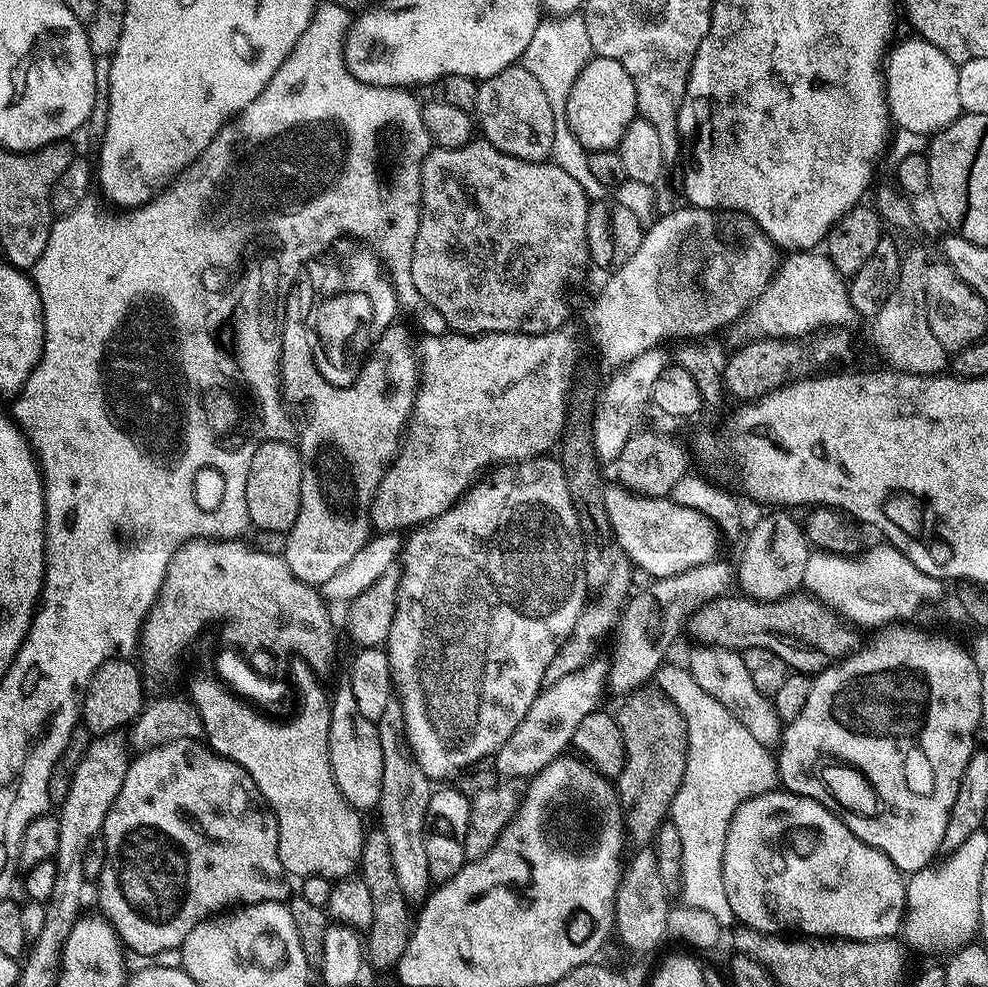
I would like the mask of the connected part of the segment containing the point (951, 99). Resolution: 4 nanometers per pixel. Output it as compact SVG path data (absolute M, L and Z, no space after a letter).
M919 38L904 40L896 49L893 47L886 56L886 95L888 97L888 115L896 128L914 130L917 134L931 137L946 126L950 126L962 115L958 98L958 74L960 69L938 46Z

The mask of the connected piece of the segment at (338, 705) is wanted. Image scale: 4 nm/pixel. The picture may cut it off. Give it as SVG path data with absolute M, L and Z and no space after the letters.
M340 682L336 689L331 689L332 713L330 714L330 730L328 731L328 757L334 774L334 782L338 790L342 790L342 798L350 802L357 812L367 813L367 808L375 809L380 803L382 794L382 738L378 738L377 721L368 720L358 710L354 699L354 690L346 682Z

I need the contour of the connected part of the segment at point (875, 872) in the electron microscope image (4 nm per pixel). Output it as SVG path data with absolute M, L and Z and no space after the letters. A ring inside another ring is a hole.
M773 790L763 792L754 798L750 798L742 804L734 814L730 822L730 830L726 834L726 850L722 858L722 882L726 890L726 899L730 902L730 910L733 917L743 927L753 928L759 932L769 934L799 934L804 938L835 938L837 940L887 940L895 937L901 931L904 914L906 911L906 876L899 872L886 858L884 852L880 852L874 846L862 842L862 838L848 829L840 821L835 812L831 812L826 806L814 802L814 798L799 796L787 790Z

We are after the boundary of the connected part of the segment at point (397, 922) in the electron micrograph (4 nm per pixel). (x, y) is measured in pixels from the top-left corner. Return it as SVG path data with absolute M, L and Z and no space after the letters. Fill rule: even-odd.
M383 830L376 832L369 831L364 838L364 849L360 859L359 875L363 876L366 887L370 890L370 895L374 902L374 922L366 929L366 960L369 965L376 968L391 969L402 958L406 950L408 940L412 937L412 925L414 923L414 912L410 907L408 895L402 890L398 882L398 874L394 870L394 862L390 860L390 846L388 845L386 834Z

